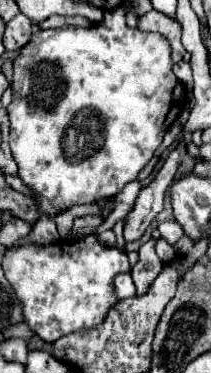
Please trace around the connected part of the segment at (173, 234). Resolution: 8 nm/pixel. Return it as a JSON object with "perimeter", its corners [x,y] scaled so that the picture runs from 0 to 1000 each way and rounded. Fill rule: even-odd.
{"perimeter":[[[825,590],[782,592],[749,606],[763,638],[782,641],[806,657],[825,657],[863,633],[863,609]]]}

